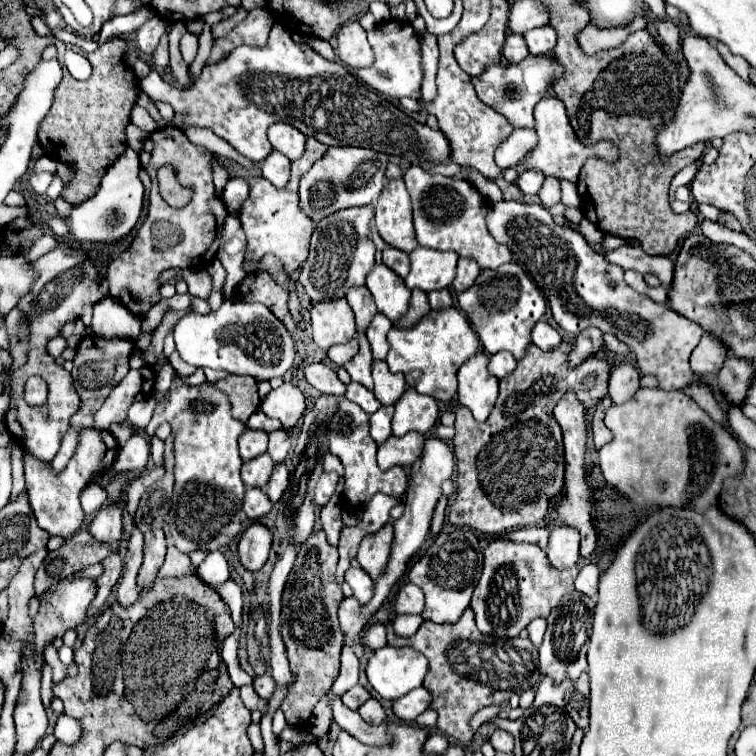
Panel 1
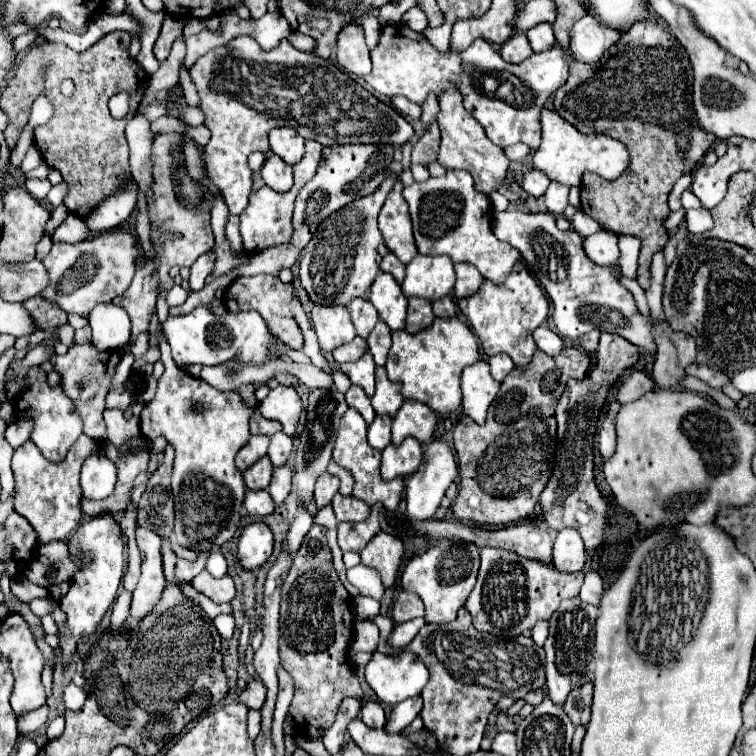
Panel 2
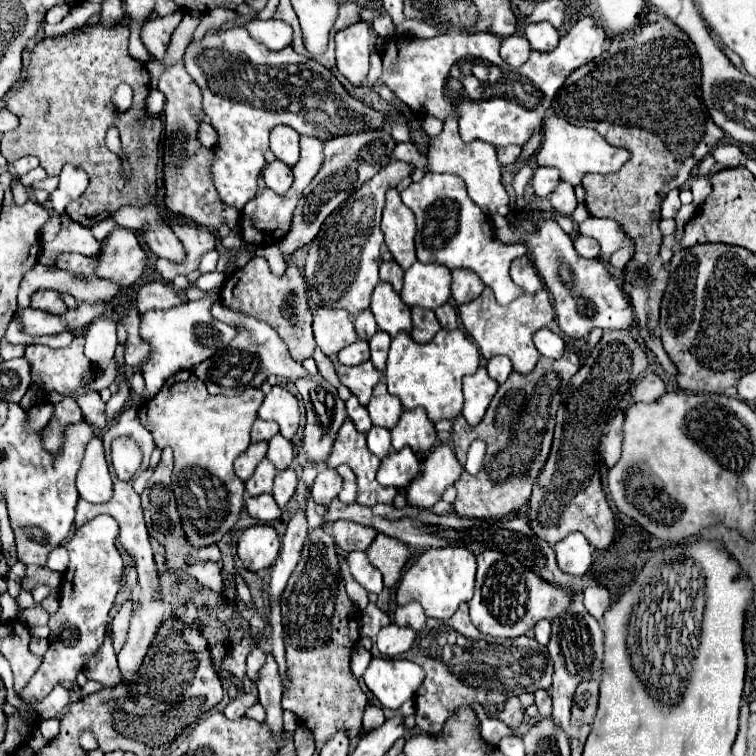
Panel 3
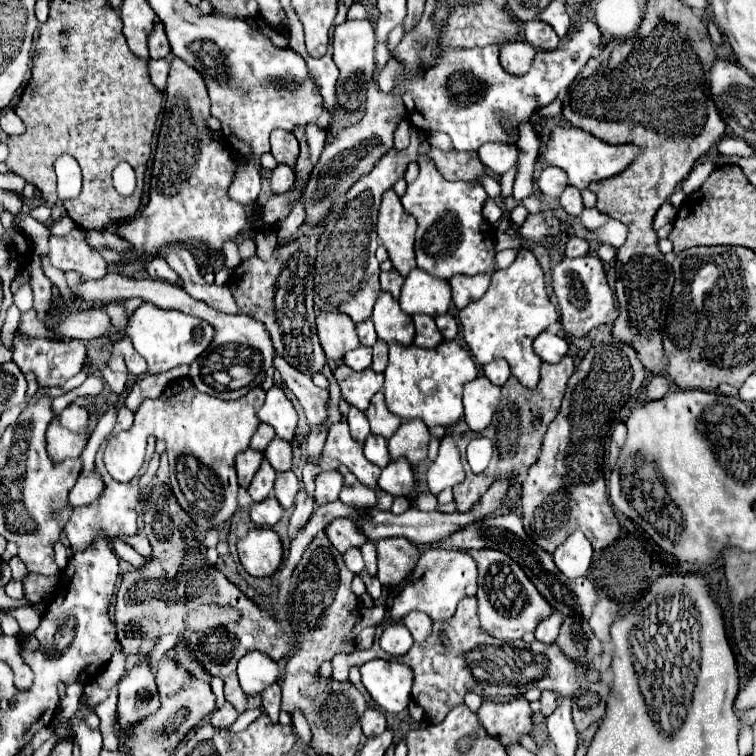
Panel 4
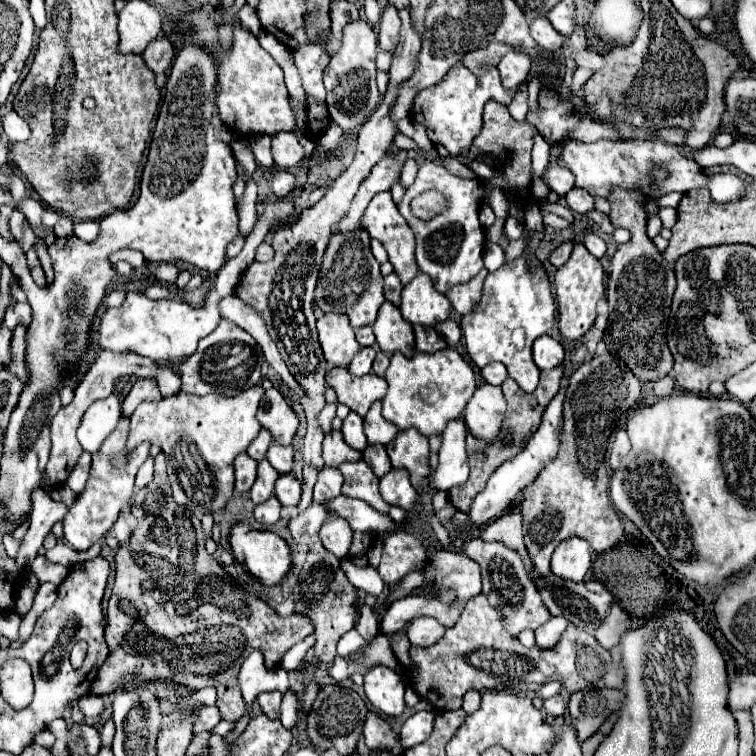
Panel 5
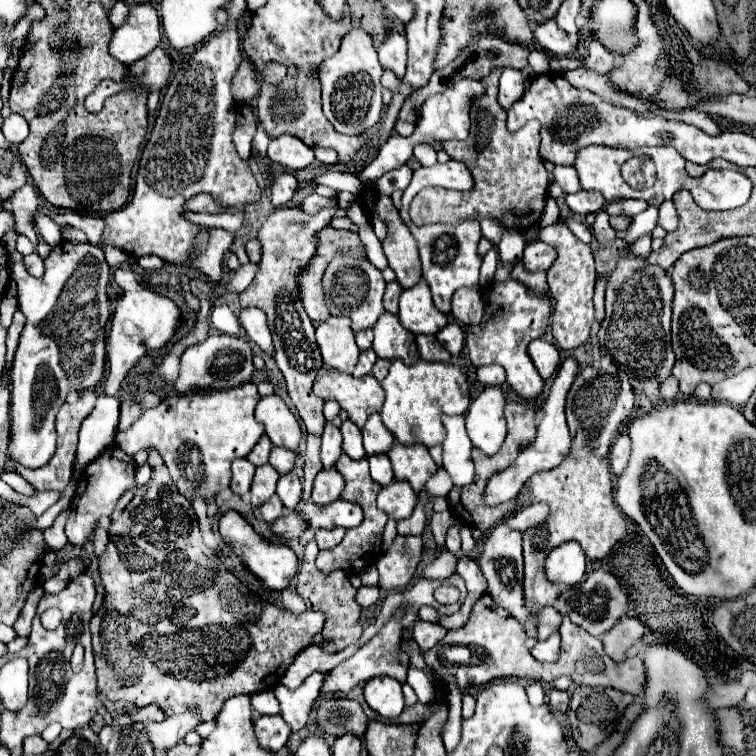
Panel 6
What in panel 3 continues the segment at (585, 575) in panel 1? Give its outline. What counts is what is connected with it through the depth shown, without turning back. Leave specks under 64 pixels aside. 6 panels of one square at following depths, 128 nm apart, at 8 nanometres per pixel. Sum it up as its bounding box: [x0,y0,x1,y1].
[584,582,610,620]

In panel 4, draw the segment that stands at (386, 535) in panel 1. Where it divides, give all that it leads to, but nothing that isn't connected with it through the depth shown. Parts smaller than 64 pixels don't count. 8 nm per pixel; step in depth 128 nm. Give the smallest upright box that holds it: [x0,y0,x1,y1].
[376,538,420,586]

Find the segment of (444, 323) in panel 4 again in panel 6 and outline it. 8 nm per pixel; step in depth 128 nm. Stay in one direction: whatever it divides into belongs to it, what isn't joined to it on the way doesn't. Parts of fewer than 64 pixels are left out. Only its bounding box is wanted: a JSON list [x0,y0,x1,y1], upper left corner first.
[436,322,464,356]

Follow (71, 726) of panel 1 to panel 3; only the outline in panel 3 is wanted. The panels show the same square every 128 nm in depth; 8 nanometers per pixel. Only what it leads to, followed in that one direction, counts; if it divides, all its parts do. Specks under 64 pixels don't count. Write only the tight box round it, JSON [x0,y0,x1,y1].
[40,718,60,740]

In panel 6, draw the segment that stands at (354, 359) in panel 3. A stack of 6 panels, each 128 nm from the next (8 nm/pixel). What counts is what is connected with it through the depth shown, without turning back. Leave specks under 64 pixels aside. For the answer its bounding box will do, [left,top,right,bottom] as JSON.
[352,348,378,378]

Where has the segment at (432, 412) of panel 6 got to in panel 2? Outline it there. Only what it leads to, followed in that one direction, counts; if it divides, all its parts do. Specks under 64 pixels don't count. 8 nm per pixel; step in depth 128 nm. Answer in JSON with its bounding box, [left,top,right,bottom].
[386,318,480,414]

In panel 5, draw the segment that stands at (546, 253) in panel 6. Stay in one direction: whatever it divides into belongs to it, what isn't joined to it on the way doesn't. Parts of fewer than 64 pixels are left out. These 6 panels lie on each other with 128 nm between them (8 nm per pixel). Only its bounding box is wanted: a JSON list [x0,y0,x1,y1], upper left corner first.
[550,240,574,268]

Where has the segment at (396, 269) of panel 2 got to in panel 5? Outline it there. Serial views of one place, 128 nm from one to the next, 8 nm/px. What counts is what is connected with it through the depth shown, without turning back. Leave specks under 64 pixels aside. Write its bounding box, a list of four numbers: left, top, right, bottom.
[384,272,402,304]

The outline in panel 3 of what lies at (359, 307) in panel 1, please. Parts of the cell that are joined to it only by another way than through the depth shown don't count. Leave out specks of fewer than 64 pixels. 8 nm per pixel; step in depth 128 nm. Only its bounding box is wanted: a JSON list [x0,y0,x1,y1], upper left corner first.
[354,310,378,340]

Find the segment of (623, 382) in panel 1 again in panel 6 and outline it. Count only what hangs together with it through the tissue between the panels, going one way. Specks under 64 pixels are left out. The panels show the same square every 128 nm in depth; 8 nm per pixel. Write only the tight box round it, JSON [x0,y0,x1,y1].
[660,376,678,402]

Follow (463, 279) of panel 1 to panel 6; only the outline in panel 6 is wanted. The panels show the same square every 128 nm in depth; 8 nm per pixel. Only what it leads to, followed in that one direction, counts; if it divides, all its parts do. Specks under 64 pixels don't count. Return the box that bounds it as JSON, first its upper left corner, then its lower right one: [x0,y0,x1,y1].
[452,288,484,324]

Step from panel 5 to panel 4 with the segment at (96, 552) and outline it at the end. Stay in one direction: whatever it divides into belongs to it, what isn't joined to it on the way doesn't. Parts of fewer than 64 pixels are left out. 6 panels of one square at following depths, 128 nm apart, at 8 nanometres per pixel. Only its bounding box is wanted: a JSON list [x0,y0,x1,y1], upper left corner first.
[122,534,151,557]

